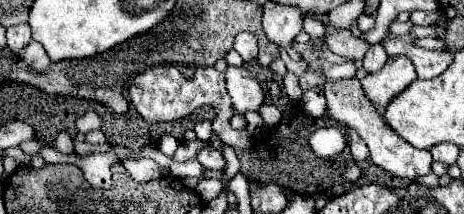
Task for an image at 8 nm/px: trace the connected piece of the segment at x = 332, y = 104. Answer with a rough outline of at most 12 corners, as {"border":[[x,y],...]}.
{"border":[[358,78],[324,84],[326,116],[366,140],[376,166],[416,180],[430,152],[388,130]]}

